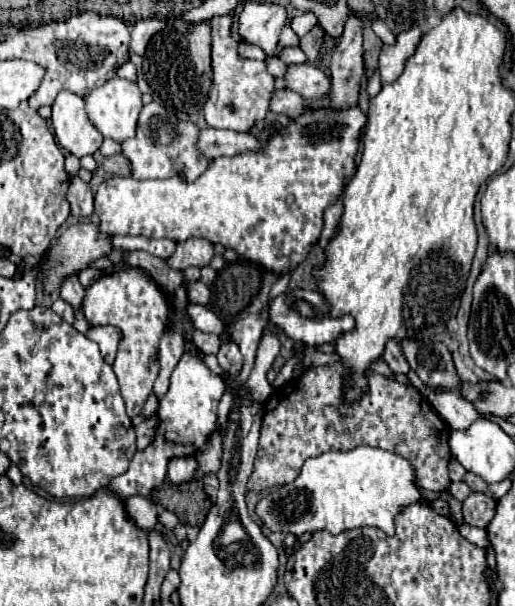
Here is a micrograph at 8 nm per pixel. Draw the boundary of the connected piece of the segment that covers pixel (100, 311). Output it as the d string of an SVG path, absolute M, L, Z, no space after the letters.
M129 268L121 272L107 274L99 278L93 286L85 290L83 312L91 326L117 326L123 332L123 340L119 342L119 354L115 358L113 370L121 386L121 396L125 398L125 408L129 416L141 414L143 402L153 392L153 382L159 372L159 362L155 362L155 354L159 348L159 338L167 328L169 316L169 300L161 292L161 288L143 272Z

